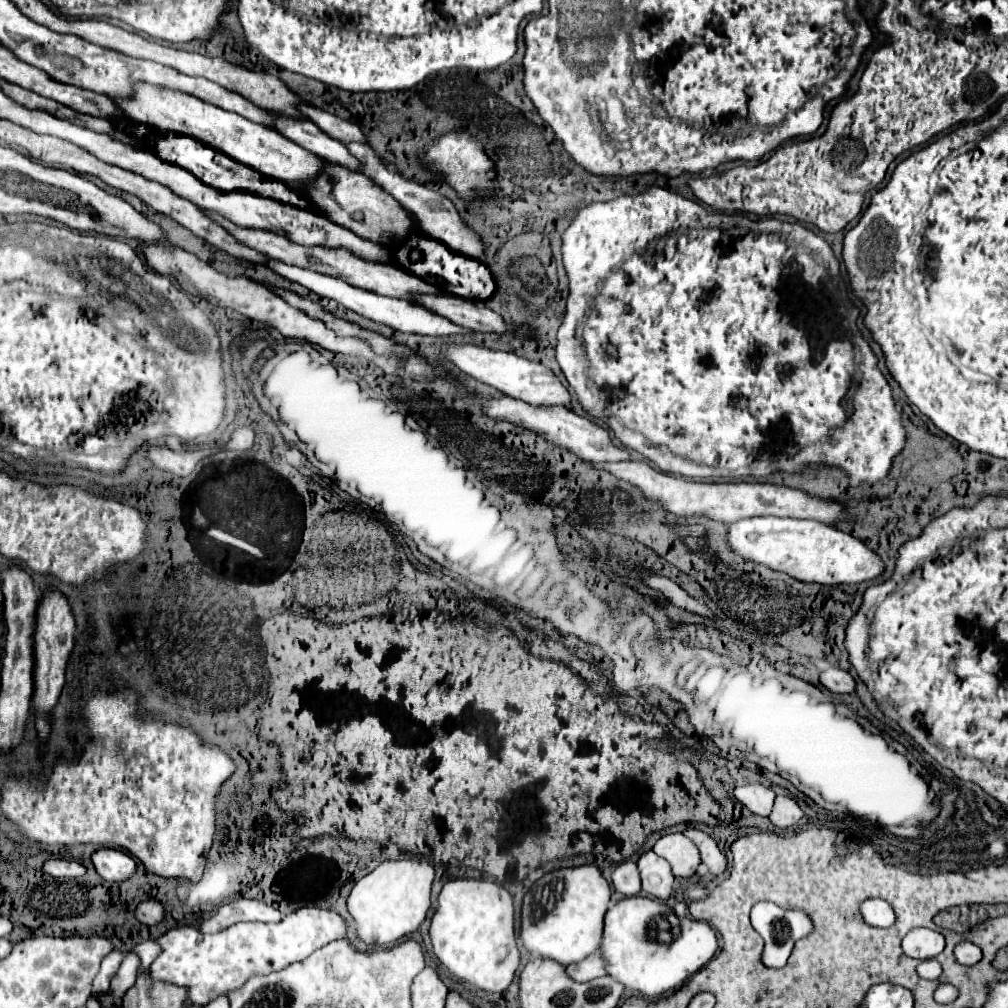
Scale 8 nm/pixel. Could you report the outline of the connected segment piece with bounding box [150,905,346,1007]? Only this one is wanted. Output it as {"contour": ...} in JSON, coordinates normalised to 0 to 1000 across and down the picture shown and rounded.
{"contour":[[[312,898],[284,908],[278,916],[234,916],[208,928],[200,928],[194,920],[177,920],[155,932],[161,943],[149,957],[149,969],[151,973],[183,979],[187,995],[202,999],[218,987],[226,989],[248,969],[278,963],[306,949],[315,939],[339,932],[341,926],[343,918],[335,906]]]}

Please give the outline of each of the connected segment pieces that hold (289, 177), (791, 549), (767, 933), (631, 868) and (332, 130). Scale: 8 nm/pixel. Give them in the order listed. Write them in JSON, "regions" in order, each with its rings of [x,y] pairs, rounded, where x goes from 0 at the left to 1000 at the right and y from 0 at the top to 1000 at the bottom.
{"regions":[[[[135,82],[127,94],[113,94],[111,100],[119,110],[123,110],[127,118],[131,116],[131,120],[143,120],[147,124],[155,124],[157,128],[171,128],[171,132],[183,132],[187,136],[194,136],[196,140],[202,140],[202,144],[230,156],[232,160],[238,160],[254,168],[256,172],[262,172],[264,176],[282,182],[308,180],[321,166],[321,160],[317,156],[310,154],[308,150],[280,136],[276,130],[246,120],[236,112],[208,104],[188,92],[181,92],[161,84]]],[[[742,513],[720,519],[722,541],[734,553],[776,566],[792,576],[808,576],[813,580],[855,578],[875,568],[877,561],[853,535],[827,525],[825,521],[784,513]]],[[[756,894],[746,900],[746,920],[760,934],[756,943],[756,955],[760,959],[778,959],[788,936],[806,924],[806,916],[800,906],[774,902],[764,894]]],[[[619,854],[611,860],[607,866],[607,878],[613,886],[627,890],[635,886],[635,870],[633,870],[633,860],[629,854]]],[[[298,102],[294,108],[302,116],[308,116],[308,120],[312,124],[315,124],[327,136],[333,136],[337,140],[357,140],[357,142],[363,142],[361,134],[357,132],[357,126],[353,122],[337,118],[337,116],[333,116],[333,114],[329,114],[325,110],[319,110],[319,108],[312,106],[312,104],[306,104],[306,102]]]]}

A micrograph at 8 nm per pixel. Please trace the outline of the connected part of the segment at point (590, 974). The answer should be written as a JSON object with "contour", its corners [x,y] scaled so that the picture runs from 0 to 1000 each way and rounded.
{"contour":[[[587,945],[587,947],[583,947],[581,951],[577,951],[575,955],[563,957],[563,959],[562,959],[562,965],[563,965],[563,969],[569,971],[571,975],[587,973],[587,971],[599,967],[599,951],[597,951],[593,945]]]}

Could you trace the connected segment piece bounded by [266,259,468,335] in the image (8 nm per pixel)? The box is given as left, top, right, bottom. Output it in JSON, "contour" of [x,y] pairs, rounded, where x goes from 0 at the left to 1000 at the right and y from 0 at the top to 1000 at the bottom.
{"contour":[[[266,257],[264,263],[274,269],[276,273],[284,275],[286,279],[290,281],[298,281],[306,287],[310,287],[312,291],[315,291],[317,295],[325,295],[325,297],[331,297],[335,299],[337,303],[341,303],[343,307],[359,313],[359,314],[365,314],[373,320],[381,320],[393,328],[401,328],[401,330],[415,330],[415,332],[448,332],[448,330],[464,330],[460,324],[454,324],[450,322],[448,318],[437,314],[437,313],[431,313],[431,311],[425,311],[421,305],[417,303],[411,303],[411,301],[405,301],[401,297],[389,297],[389,295],[381,295],[381,293],[375,293],[375,291],[369,291],[369,289],[363,289],[363,287],[357,287],[357,285],[351,285],[347,281],[343,281],[341,277],[337,275],[329,275],[329,273],[321,273],[321,271],[313,271],[313,269],[308,269],[308,267],[298,267],[294,263],[284,263],[280,261],[278,257]]]}

